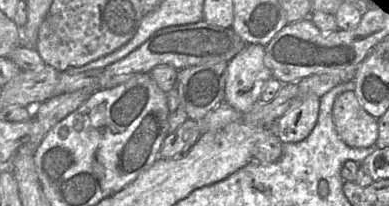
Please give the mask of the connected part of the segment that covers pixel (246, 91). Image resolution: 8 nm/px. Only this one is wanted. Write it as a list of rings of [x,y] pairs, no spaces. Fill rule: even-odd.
[[[247,44],[227,65],[224,101],[240,112],[248,111],[258,101],[266,82],[272,77],[270,69],[264,64],[265,46]]]

